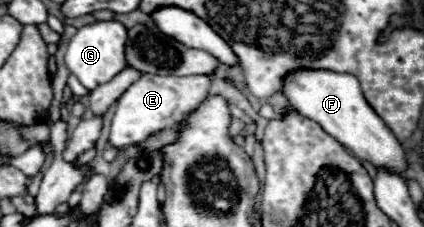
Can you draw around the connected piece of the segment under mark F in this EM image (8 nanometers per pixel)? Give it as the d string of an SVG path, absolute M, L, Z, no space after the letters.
M297 68L283 78L281 92L287 96L291 108L297 114L315 120L329 136L341 142L359 160L367 160L377 168L385 166L399 174L405 170L405 154L401 144L397 144L397 138L389 132L389 128L385 128L385 122L367 104L359 80L355 76L331 70Z

